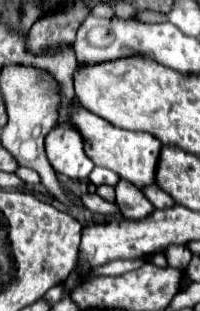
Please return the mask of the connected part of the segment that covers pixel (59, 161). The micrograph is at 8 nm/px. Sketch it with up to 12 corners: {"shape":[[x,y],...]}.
{"shape":[[70,124],[46,136],[46,156],[58,174],[88,178],[94,168],[82,136]]}

